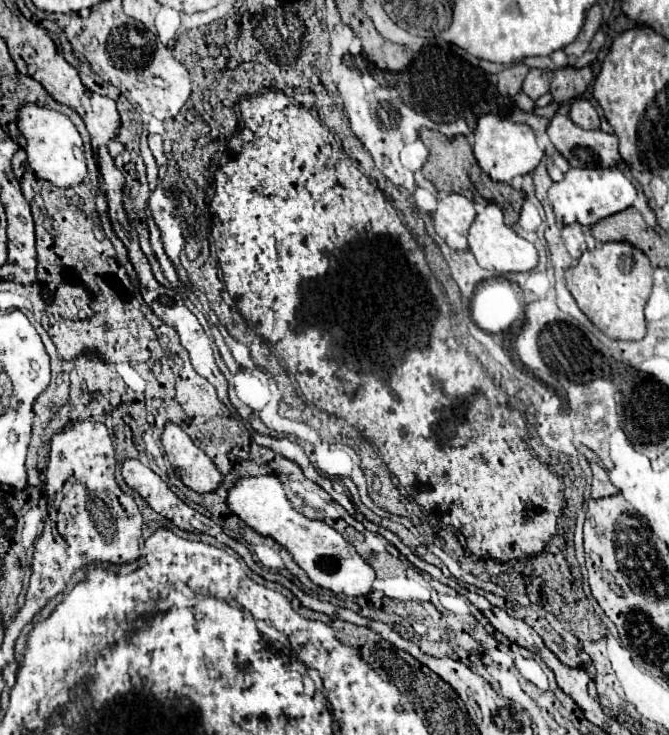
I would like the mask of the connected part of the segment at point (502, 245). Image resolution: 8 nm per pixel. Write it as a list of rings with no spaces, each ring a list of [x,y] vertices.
[[[489,203],[473,221],[473,225],[469,229],[469,249],[475,255],[479,267],[489,269],[489,271],[497,271],[499,275],[533,271],[539,261],[537,249],[533,247],[533,243],[519,237],[511,227],[507,227],[503,223],[503,211],[495,203]]]

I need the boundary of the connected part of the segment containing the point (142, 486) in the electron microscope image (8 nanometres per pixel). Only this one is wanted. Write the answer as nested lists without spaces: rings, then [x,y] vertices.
[[[129,459],[123,463],[123,479],[125,483],[135,489],[147,505],[173,521],[179,529],[193,533],[193,523],[197,523],[197,513],[193,513],[191,507],[187,507],[169,487],[167,483],[153,473],[147,465],[143,465],[137,459]]]

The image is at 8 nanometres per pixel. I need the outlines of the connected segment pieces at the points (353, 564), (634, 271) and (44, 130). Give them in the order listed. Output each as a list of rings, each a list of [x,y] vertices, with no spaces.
[[[257,475],[257,477],[239,477],[235,485],[227,493],[227,507],[239,519],[243,519],[253,531],[259,535],[275,539],[281,547],[285,547],[295,563],[309,575],[309,579],[333,593],[345,595],[367,595],[373,587],[375,573],[373,569],[359,557],[355,547],[347,543],[341,533],[331,529],[323,521],[307,519],[297,513],[285,497],[285,491],[277,477],[273,475]]]
[[[603,243],[599,249],[585,251],[579,259],[579,263],[565,273],[567,279],[567,289],[577,301],[579,309],[589,317],[589,321],[607,337],[611,339],[621,339],[621,341],[639,341],[645,337],[645,303],[651,293],[653,285],[653,269],[649,265],[649,259],[645,257],[643,251],[635,249],[629,243]]]
[[[29,103],[29,105],[21,105],[19,109],[17,127],[27,141],[25,153],[29,157],[29,165],[39,179],[49,181],[61,189],[73,187],[85,179],[87,165],[83,157],[83,143],[81,143],[79,131],[75,129],[75,125],[67,115]]]

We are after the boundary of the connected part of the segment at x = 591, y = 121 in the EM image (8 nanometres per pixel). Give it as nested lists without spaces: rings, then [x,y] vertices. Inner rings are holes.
[[[575,99],[571,105],[571,111],[569,111],[569,117],[581,129],[597,129],[599,127],[599,115],[587,99]]]

